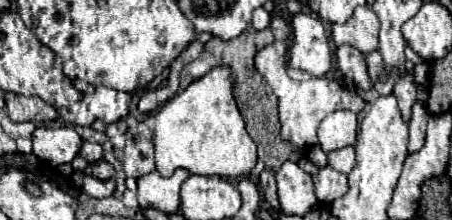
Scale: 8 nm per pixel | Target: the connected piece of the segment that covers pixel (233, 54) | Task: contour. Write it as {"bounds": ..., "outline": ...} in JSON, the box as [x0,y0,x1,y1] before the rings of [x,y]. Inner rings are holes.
{"bounds":[184,33,292,169],"outline":[[[242,33],[238,35],[236,39],[230,39],[230,41],[220,41],[220,39],[210,39],[206,45],[204,45],[204,51],[202,55],[192,61],[190,65],[184,67],[184,73],[192,75],[192,79],[198,79],[204,75],[204,69],[214,69],[218,65],[228,65],[232,69],[232,75],[234,75],[234,99],[236,99],[236,105],[246,121],[246,129],[250,133],[250,137],[254,139],[254,143],[258,145],[258,157],[260,161],[268,167],[268,169],[278,169],[286,159],[292,157],[292,145],[290,143],[284,143],[280,139],[280,131],[276,127],[276,99],[272,95],[272,91],[268,91],[268,83],[264,81],[264,77],[254,69],[254,55],[256,55],[256,43],[254,43],[254,35],[252,33]]]}

